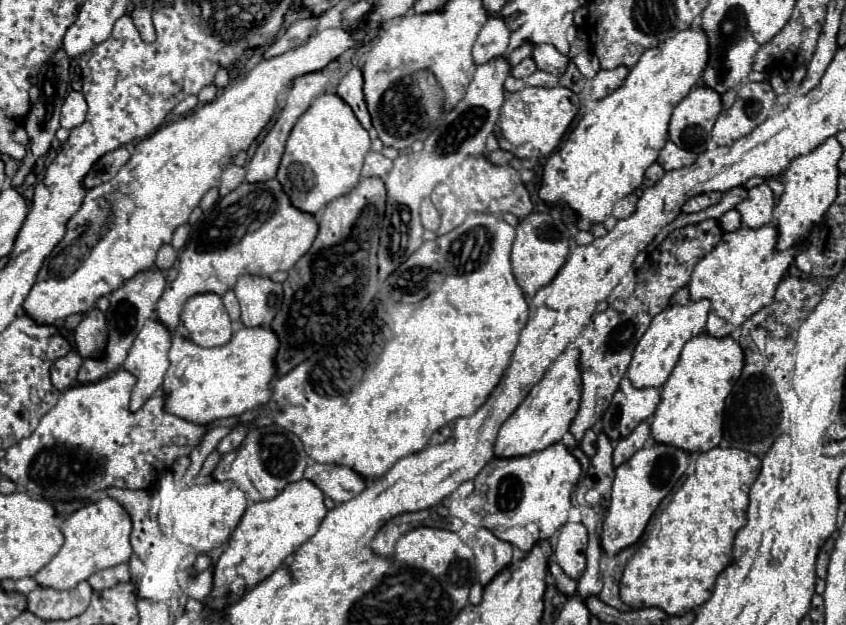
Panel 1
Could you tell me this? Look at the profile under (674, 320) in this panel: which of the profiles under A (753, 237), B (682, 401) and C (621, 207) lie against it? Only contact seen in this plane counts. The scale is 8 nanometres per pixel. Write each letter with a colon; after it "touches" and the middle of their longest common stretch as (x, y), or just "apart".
A: touches (708, 311)
B: touches (678, 358)
C: apart

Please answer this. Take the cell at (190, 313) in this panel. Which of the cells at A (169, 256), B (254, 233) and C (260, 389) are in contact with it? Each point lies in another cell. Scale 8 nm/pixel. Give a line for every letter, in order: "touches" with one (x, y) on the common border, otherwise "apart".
A: apart
B: touches (193, 296)
C: touches (213, 346)

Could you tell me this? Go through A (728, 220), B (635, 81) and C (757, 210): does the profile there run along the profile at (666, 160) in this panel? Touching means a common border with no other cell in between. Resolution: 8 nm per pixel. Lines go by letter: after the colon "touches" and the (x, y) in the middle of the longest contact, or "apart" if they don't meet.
A: apart
B: touches (660, 150)
C: apart

